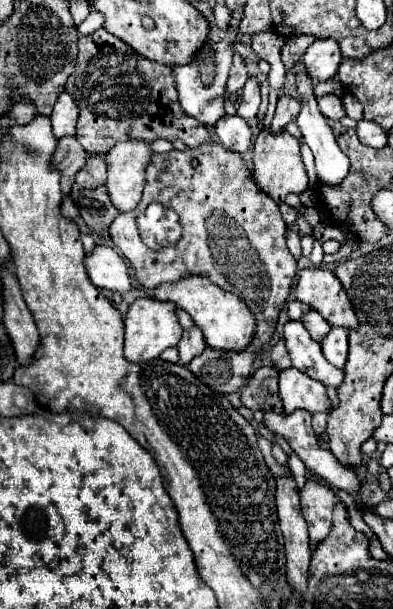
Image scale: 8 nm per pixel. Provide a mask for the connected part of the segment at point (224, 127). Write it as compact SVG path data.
M222 116L216 126L216 136L218 140L232 152L246 152L250 146L252 130L246 124L244 118L240 116Z

